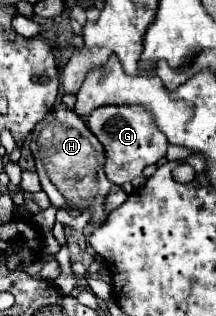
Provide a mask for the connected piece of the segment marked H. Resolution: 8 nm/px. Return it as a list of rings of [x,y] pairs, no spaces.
[[[57,105],[53,113],[49,113],[37,125],[35,136],[36,139],[31,141],[31,153],[35,159],[41,187],[47,193],[51,205],[87,211],[93,225],[103,225],[109,215],[109,211],[105,209],[105,199],[113,183],[103,171],[105,151],[95,135],[87,129],[85,121],[77,113],[69,111],[65,105]]]

